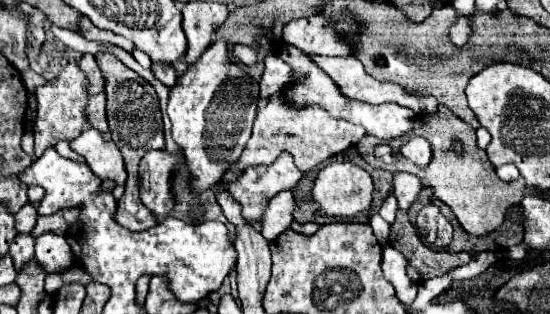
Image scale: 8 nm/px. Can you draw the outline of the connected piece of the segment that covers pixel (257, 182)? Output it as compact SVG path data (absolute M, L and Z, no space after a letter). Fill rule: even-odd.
M281 155L281 159L269 167L247 167L229 183L229 193L241 203L245 221L255 223L261 221L269 199L281 191L291 191L301 177L293 155Z

